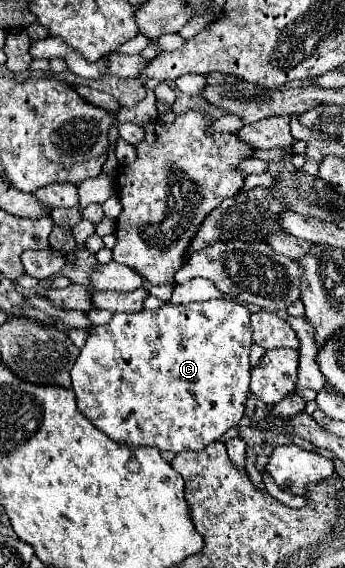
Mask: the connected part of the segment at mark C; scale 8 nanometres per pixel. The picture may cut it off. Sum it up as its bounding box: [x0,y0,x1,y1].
[71,299,251,451]

